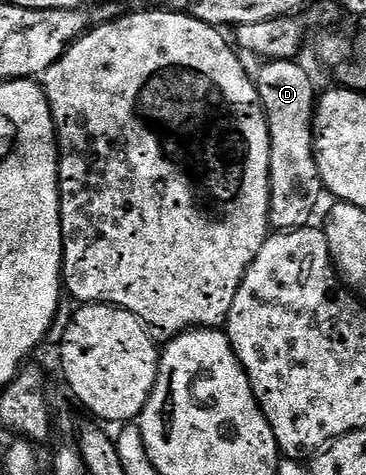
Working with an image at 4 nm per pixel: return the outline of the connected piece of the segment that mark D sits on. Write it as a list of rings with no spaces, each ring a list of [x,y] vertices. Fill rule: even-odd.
[[[297,60],[266,61],[263,69],[256,73],[258,99],[262,110],[266,112],[270,136],[270,229],[274,231],[309,226],[313,222],[310,220],[314,217],[318,200],[324,197],[324,186],[314,158],[314,81],[310,78],[309,71],[298,64]]]

